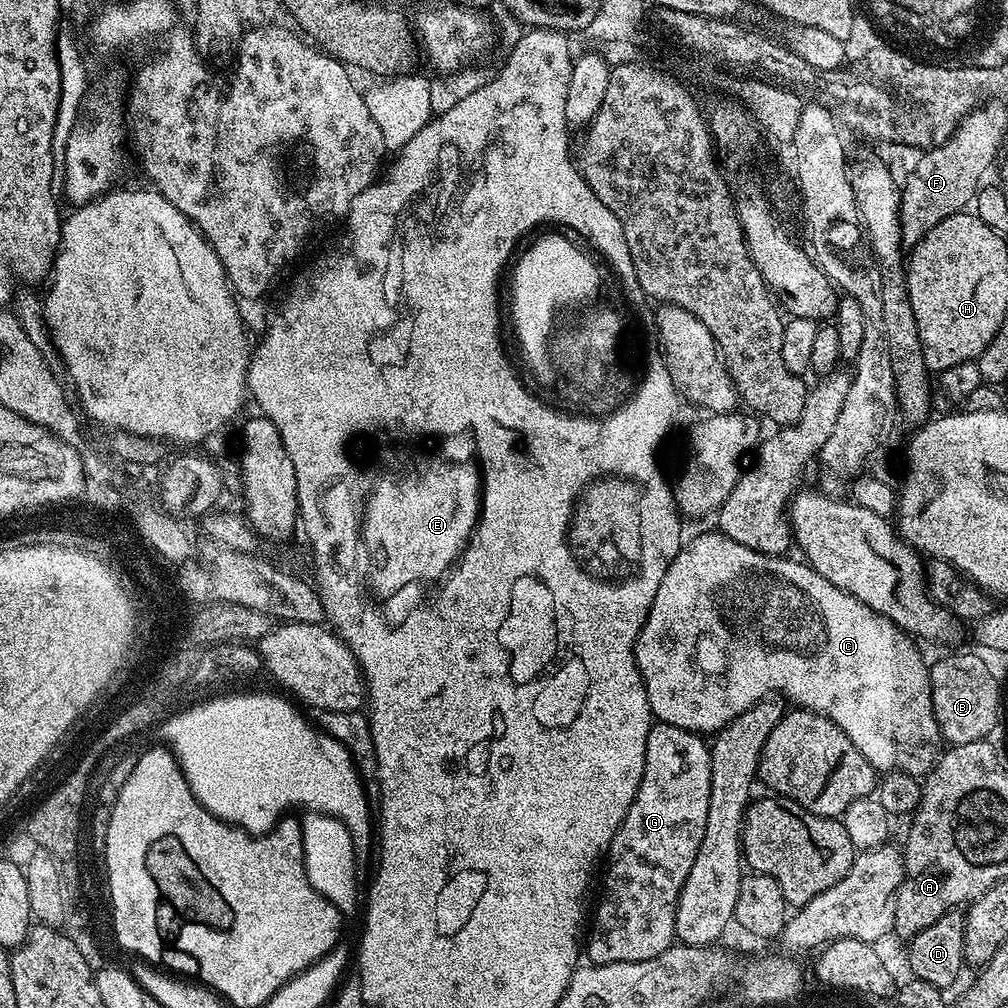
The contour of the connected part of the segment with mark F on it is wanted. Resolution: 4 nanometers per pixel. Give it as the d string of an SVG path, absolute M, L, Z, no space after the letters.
M998 106L988 107L988 112L976 112L956 140L921 151L916 165L902 180L900 188L900 243L911 250L942 218L963 212L975 201L976 190L981 187L984 171L992 164L996 151L1003 145L1004 112Z

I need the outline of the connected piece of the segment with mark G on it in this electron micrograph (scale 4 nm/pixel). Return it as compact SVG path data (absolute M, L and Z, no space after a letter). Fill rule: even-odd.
M653 723L646 738L646 766L638 794L606 853L608 873L604 876L604 893L596 908L592 937L586 940L586 956L591 963L646 962L650 958L658 958L666 949L673 947L677 939L675 910L679 892L694 864L694 858L698 858L698 848L702 846L702 836L706 834L712 754L704 740L703 735L690 730Z

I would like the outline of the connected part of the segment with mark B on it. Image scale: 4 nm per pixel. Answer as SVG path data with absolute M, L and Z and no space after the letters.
M979 651L976 652L952 652L941 660L931 661L928 669L934 714L940 727L940 735L949 745L987 740L993 735L991 732L1000 720L1000 684L996 681L991 666L979 656Z

